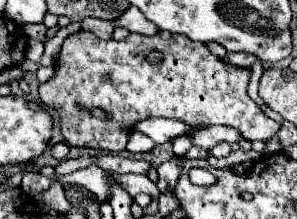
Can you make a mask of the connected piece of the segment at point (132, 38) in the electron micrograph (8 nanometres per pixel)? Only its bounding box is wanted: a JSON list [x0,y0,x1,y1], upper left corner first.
[39,31,279,153]

